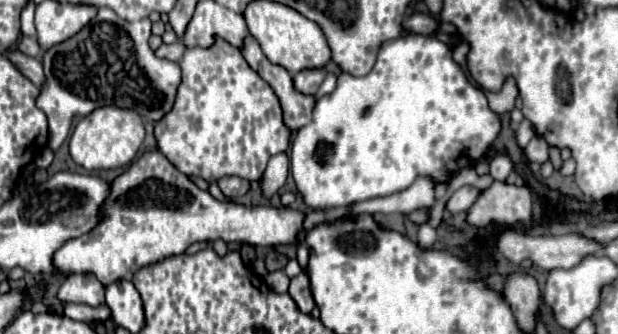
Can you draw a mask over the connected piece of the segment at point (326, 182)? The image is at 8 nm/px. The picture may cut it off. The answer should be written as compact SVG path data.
M404 34L400 36L398 40L390 40L390 42L384 42L380 52L378 52L378 60L372 68L370 74L366 76L350 76L346 72L342 72L338 76L338 86L332 94L328 96L322 96L316 106L314 106L314 116L310 120L310 124L302 126L296 136L294 136L294 142L292 142L292 150L290 150L290 170L292 170L292 176L294 176L294 182L298 186L298 192L304 196L304 202L312 208L334 208L334 206L346 206L346 204L352 204L352 202L360 202L360 200L368 200L368 198L374 198L374 196L388 196L388 194L394 194L394 192L400 192L400 190L406 190L414 180L416 176L428 176L432 178L434 182L446 182L454 172L458 172L460 168L464 166L470 166L470 162L474 164L484 152L486 148L498 138L502 130L502 122L498 118L498 114L494 114L490 108L488 108L488 100L486 100L486 94L482 88L476 88L468 82L466 74L462 72L462 68L452 60L452 48L438 40L436 36L420 36L420 34Z

